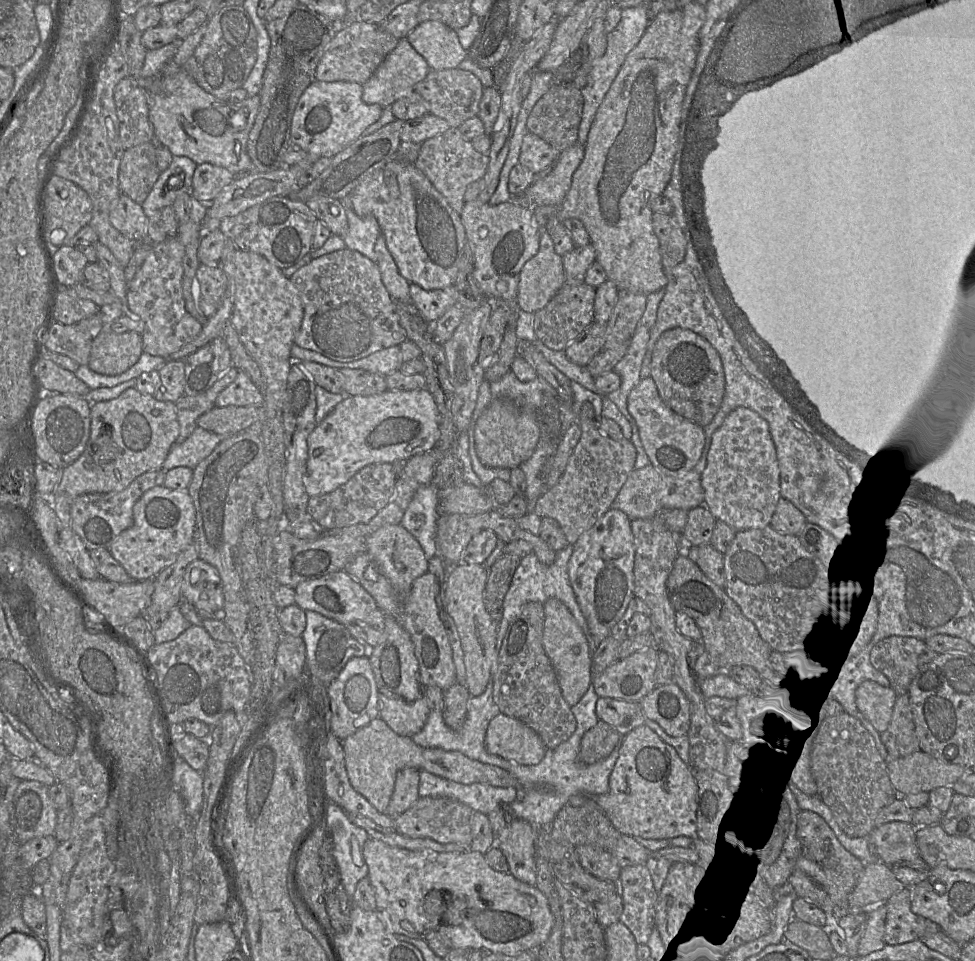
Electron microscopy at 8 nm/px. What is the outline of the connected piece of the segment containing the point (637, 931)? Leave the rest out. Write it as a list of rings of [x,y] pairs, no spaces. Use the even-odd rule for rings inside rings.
[[[647,865],[622,868],[619,881],[614,884],[620,889],[623,899],[623,912],[620,916],[620,921],[633,933],[638,944],[647,943],[653,929],[656,928],[656,905],[659,894],[654,887]]]

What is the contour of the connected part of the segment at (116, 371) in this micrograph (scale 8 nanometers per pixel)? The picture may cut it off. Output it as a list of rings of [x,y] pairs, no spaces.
[[[104,329],[93,339],[89,368],[102,375],[117,376],[126,372],[132,367],[143,353],[142,336],[136,331],[114,333]]]

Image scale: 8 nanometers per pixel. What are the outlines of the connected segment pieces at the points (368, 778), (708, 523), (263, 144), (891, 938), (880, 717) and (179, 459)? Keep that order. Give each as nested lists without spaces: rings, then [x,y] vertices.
[[[380,717],[357,729],[354,734],[342,741],[342,746],[345,767],[351,785],[380,813],[386,813],[394,791],[396,775],[404,768],[425,770],[461,784],[482,783],[500,788],[514,788],[517,791],[515,801],[521,801],[525,797],[524,785],[509,772],[472,760],[457,751],[418,746],[412,737],[396,734]]]
[[[705,505],[688,511],[688,519],[682,533],[682,543],[685,546],[709,544],[716,519]]]
[[[302,3],[286,16],[266,22],[271,46],[260,91],[260,108],[247,142],[252,163],[252,171],[248,173],[271,172],[283,167],[283,158],[293,145],[291,125],[297,103],[306,88],[316,80],[316,68],[327,46],[348,23],[332,21]]]
[[[903,888],[885,903],[887,915],[884,940],[886,945],[899,945],[925,937],[941,930],[929,919],[911,910],[911,888]]]
[[[866,680],[856,689],[856,704],[862,715],[882,733],[889,726],[897,696],[890,686]]]
[[[196,427],[185,441],[173,445],[163,463],[162,470],[168,471],[176,467],[194,469],[213,452],[218,444],[228,437],[230,436],[215,434]]]

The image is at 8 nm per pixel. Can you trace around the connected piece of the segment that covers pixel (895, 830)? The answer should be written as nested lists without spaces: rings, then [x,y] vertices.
[[[899,821],[881,825],[867,837],[870,852],[888,866],[902,861],[920,860],[916,829],[911,823]]]

